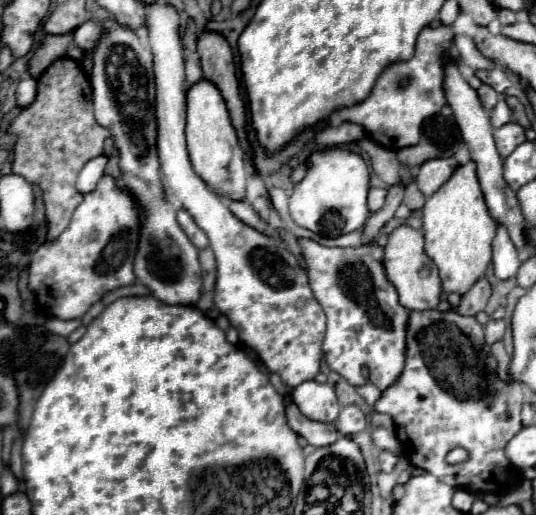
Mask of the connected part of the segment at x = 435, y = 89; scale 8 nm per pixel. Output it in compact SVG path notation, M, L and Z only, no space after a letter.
M426 26L418 36L418 52L412 56L412 60L396 62L388 66L380 74L372 94L364 102L338 110L340 120L362 126L370 140L374 140L376 144L388 150L396 152L400 148L414 146L420 140L422 122L428 116L438 114L446 104L442 90L442 80L444 80L442 60L450 54L452 40L454 34L450 26L438 26L438 28Z

